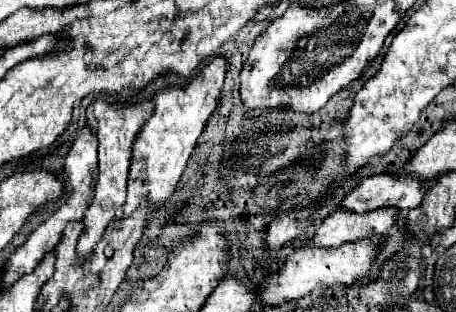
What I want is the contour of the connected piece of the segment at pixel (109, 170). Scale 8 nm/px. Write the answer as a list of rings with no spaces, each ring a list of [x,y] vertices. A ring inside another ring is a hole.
[[[97,98],[87,108],[87,124],[91,130],[97,132],[99,138],[99,180],[95,184],[95,196],[91,206],[85,212],[85,232],[77,242],[77,254],[87,256],[93,252],[95,244],[101,240],[107,224],[115,218],[115,214],[125,204],[125,190],[127,190],[127,174],[131,164],[131,148],[135,142],[135,136],[143,128],[143,124],[151,118],[153,112],[153,100],[145,98],[139,104],[131,106],[119,106],[115,102],[109,102],[105,98]]]

